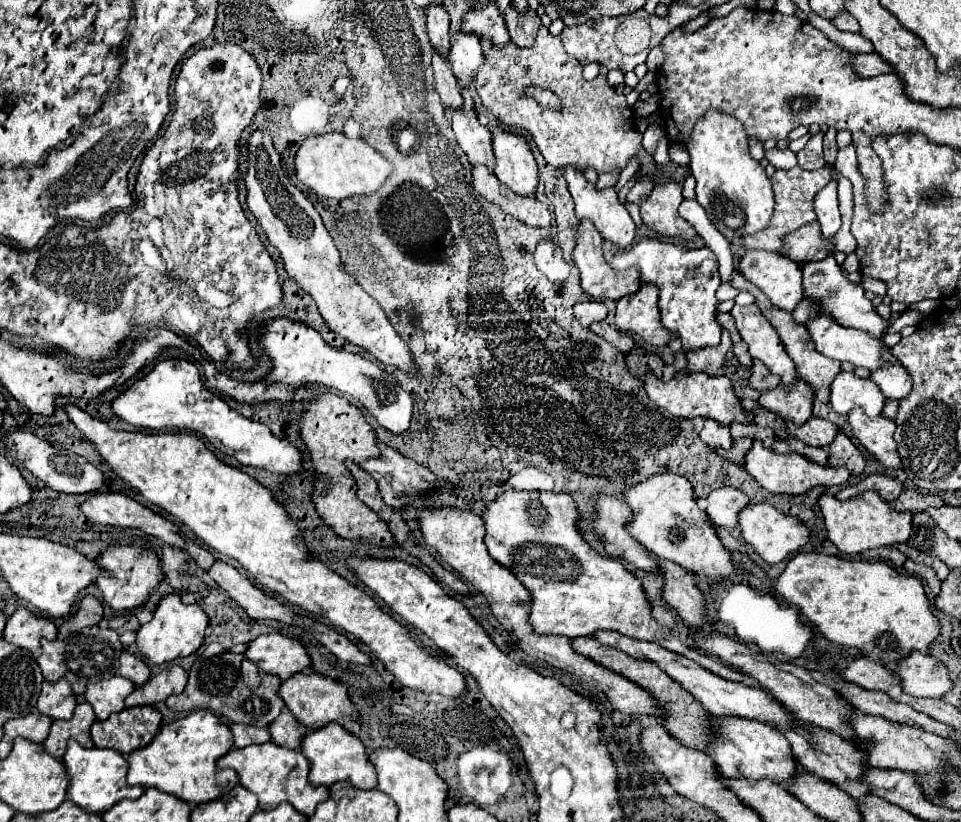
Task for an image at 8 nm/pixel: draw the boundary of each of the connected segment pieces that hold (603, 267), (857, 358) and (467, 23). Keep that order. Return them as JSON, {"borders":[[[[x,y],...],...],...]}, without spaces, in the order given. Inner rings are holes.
{"borders":[[[[582,220],[576,232],[576,248],[572,252],[572,260],[576,262],[578,270],[580,270],[580,282],[582,282],[582,290],[592,296],[592,298],[612,298],[612,300],[620,300],[622,296],[632,296],[636,294],[636,290],[640,288],[640,272],[636,272],[636,268],[628,268],[628,270],[614,270],[606,260],[604,260],[604,252],[602,252],[602,238],[596,232],[596,228],[592,226],[590,220]]],[[[818,314],[814,316],[808,324],[806,324],[814,344],[816,344],[816,350],[832,360],[838,360],[838,362],[852,362],[854,366],[862,366],[870,372],[876,372],[884,366],[888,366],[888,360],[884,360],[882,352],[886,350],[886,344],[880,340],[880,338],[872,338],[872,334],[868,334],[866,330],[856,330],[856,328],[844,328],[844,326],[838,326],[828,314]]],[[[490,2],[482,10],[470,8],[464,14],[462,30],[468,32],[468,34],[476,34],[478,38],[488,40],[490,44],[496,44],[496,46],[506,46],[510,42],[508,28],[504,26],[504,18],[498,12],[498,8],[496,8],[494,2]]]]}

